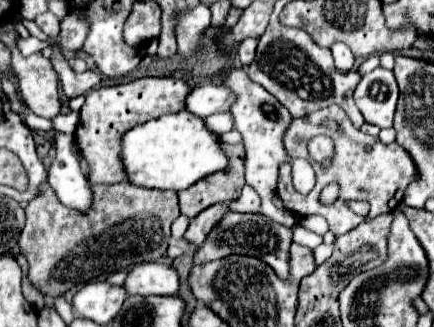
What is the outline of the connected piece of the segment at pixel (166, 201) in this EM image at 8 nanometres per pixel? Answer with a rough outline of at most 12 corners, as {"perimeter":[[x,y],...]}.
{"perimeter":[[50,184],[18,246],[46,296],[166,254],[176,192]]}

